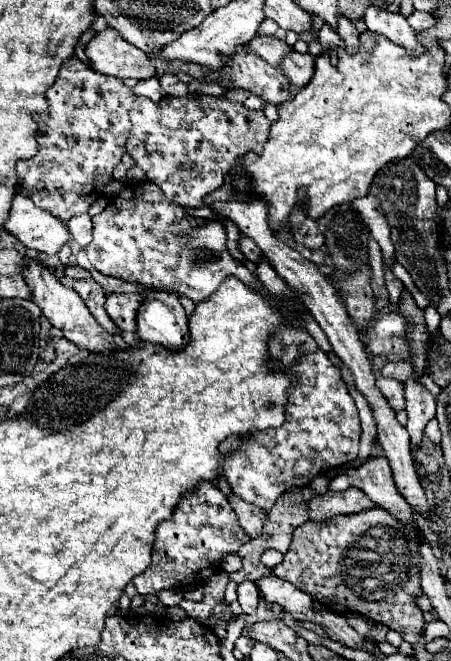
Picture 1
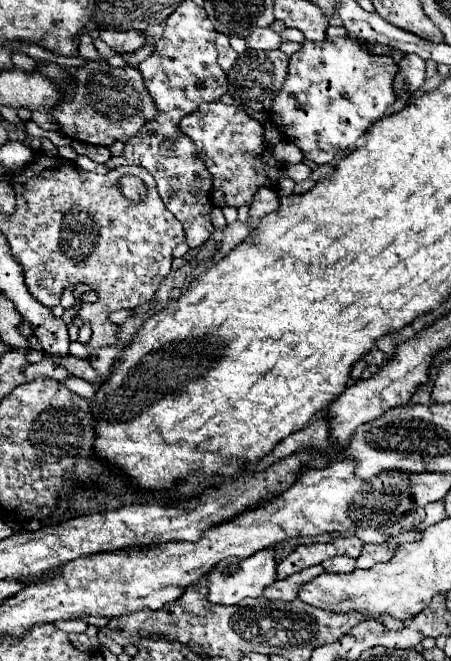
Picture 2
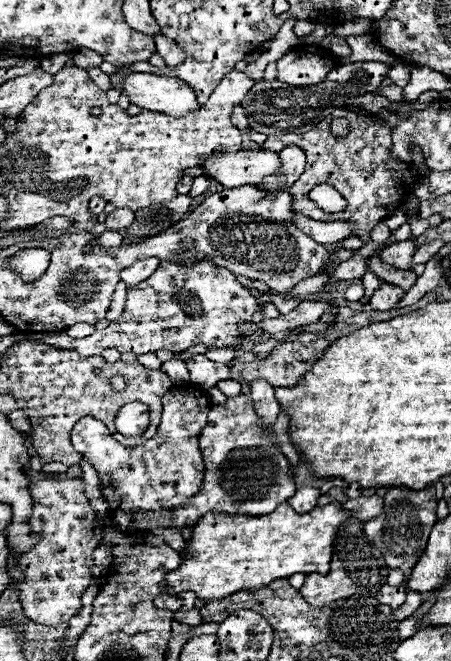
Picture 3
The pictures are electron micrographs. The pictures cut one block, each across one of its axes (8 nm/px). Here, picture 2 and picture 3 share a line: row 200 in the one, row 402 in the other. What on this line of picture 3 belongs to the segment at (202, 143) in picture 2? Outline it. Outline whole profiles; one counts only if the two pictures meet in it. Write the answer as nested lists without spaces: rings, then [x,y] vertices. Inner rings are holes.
[[[244,394],[236,398],[228,398],[220,406],[212,406],[212,410],[208,412],[208,424],[200,434],[200,450],[204,454],[204,466],[206,466],[204,486],[200,494],[192,498],[192,502],[172,510],[170,516],[176,530],[182,530],[186,520],[190,520],[190,524],[194,526],[196,520],[208,512],[230,514],[230,516],[260,516],[260,514],[264,516],[268,512],[274,512],[278,504],[286,502],[296,492],[296,484],[288,474],[288,460],[272,446],[268,434],[264,434],[264,430],[260,428],[260,418],[252,408],[252,400]]]

